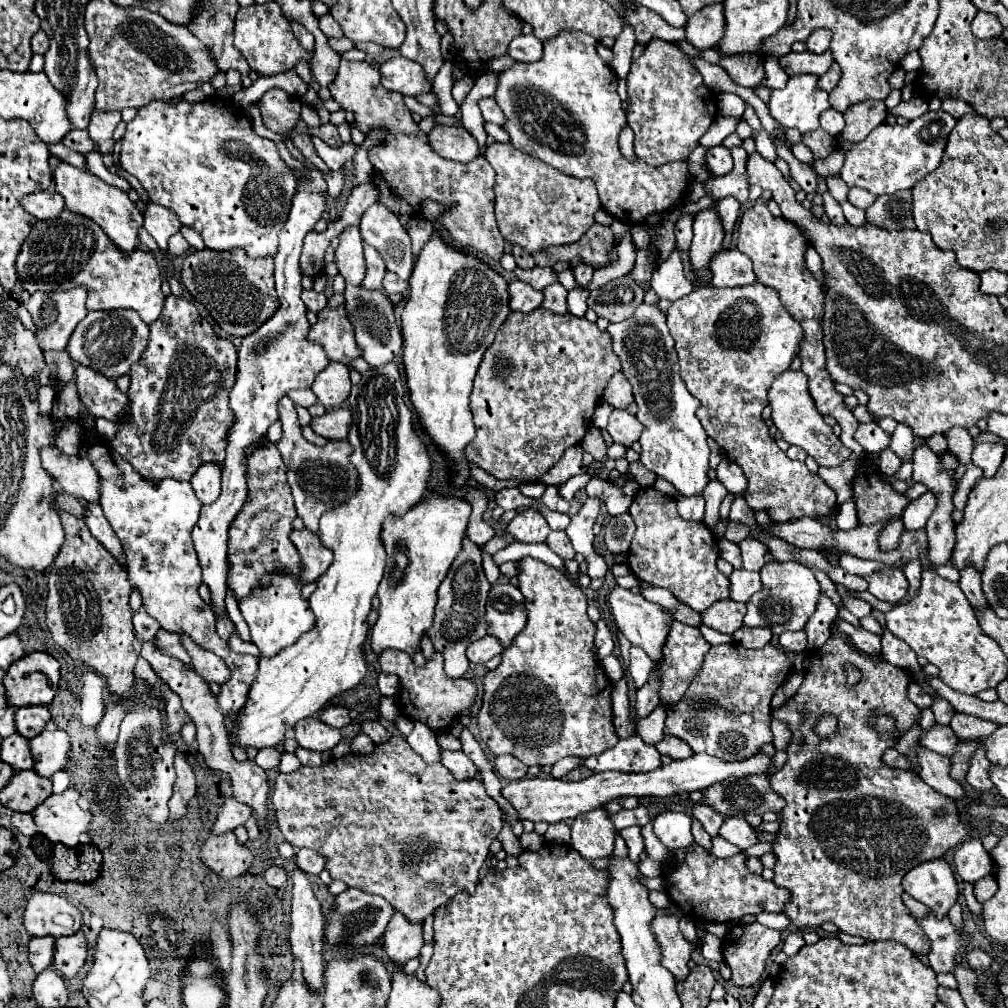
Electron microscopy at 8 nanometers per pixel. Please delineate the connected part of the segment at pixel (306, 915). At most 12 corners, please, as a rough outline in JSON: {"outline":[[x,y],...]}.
{"outline":[[302,870],[290,874],[292,954],[312,990],[324,986],[324,916]]}

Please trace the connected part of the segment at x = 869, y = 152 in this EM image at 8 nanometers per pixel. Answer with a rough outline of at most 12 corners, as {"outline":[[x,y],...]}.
{"outline":[[956,118],[884,122],[836,138],[840,178],[874,196],[912,188],[942,162]]}

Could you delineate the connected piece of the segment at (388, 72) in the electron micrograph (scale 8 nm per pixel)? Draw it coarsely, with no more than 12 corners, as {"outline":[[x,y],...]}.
{"outline":[[404,56],[380,66],[382,86],[406,96],[432,92],[424,68]]}

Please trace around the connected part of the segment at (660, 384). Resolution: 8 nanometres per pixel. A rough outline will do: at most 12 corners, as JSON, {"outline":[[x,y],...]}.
{"outline":[[658,306],[610,324],[644,424],[640,462],[682,496],[708,436]]}

